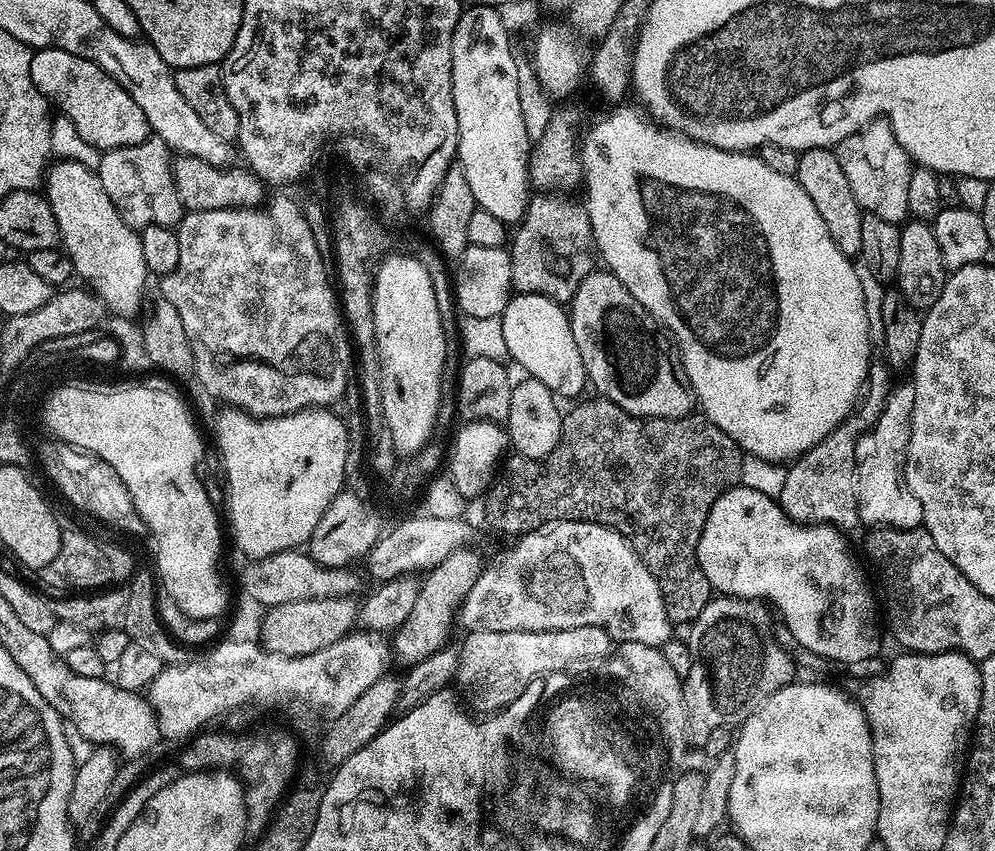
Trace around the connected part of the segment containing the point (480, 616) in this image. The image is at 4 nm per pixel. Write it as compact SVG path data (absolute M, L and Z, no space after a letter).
M557 520L556 523L536 529L535 532L525 532L519 537L500 557L496 564L489 563L484 571L480 573L478 582L470 586L470 594L464 596L458 609L458 624L468 632L489 632L490 630L526 630L527 632L561 632L562 630L574 630L574 626L598 626L604 628L613 641L623 642L625 645L630 642L642 642L646 646L660 648L668 640L673 639L674 625L669 620L664 606L664 595L660 593L660 587L655 578L650 574L648 567L638 558L633 550L632 544L613 528L607 528L604 524L591 524L585 520Z

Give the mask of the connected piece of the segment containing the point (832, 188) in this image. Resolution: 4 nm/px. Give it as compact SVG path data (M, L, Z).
M806 148L799 153L800 161L795 177L806 190L810 202L814 202L822 222L826 222L826 230L830 230L830 238L834 238L834 246L842 250L849 258L859 257L862 250L862 211L859 202L854 198L854 190L850 190L850 181L842 171L842 162L838 162L832 148Z

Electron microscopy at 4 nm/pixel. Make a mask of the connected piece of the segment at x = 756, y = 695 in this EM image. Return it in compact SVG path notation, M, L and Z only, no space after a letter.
M720 594L709 600L708 605L702 610L702 614L698 614L698 618L692 621L690 627L687 629L687 632L689 631L688 635L686 635L689 652L692 655L692 665L690 666L688 675L683 677L686 712L692 717L692 722L688 726L691 737L696 738L696 736L698 736L698 738L705 738L712 730L718 727L731 729L733 726L743 724L744 721L750 718L750 714L757 712L771 696L778 694L778 690L782 690L786 685L793 683L793 681L797 679L796 664L792 661L791 654L776 641L776 628L772 625L772 616L774 617L773 609L769 607L765 601L747 600L741 596L726 596Z

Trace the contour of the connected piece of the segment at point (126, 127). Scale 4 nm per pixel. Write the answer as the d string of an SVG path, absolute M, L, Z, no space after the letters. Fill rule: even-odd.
M42 48L33 51L30 62L30 78L34 86L59 111L74 122L78 134L90 145L101 150L134 146L147 140L150 129L138 102L126 94L126 90L110 74L86 58L66 54L66 50Z

